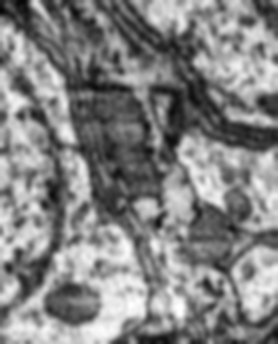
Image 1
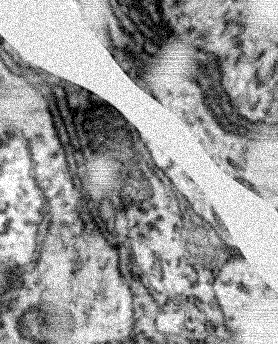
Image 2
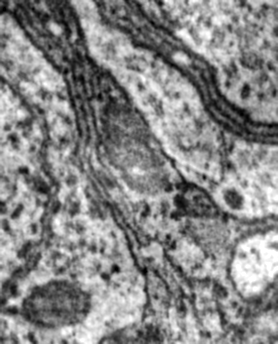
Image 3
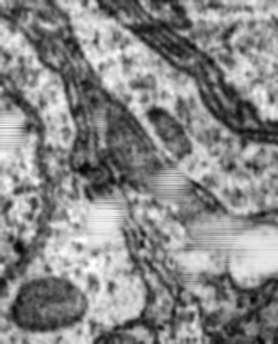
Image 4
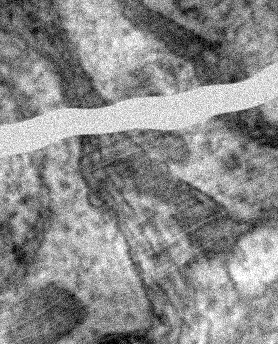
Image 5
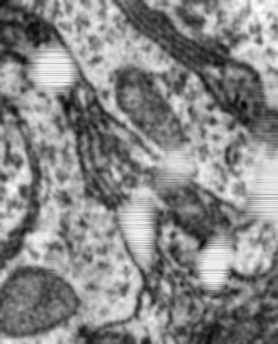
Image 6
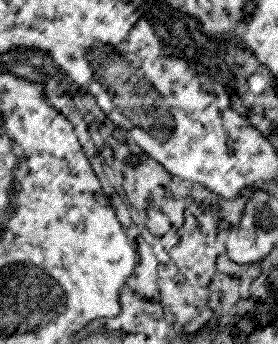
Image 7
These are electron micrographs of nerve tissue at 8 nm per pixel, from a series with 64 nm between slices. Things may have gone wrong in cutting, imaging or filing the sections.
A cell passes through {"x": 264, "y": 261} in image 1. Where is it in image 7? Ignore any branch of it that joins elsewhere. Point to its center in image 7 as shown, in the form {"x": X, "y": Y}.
{"x": 250, "y": 243}

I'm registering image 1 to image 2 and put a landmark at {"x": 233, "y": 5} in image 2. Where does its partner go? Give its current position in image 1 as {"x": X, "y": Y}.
{"x": 213, "y": 26}

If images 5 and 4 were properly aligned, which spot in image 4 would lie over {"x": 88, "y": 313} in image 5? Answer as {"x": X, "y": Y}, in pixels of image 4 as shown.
{"x": 86, "y": 305}

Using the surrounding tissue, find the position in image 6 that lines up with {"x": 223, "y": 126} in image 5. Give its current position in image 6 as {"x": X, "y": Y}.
{"x": 220, "y": 116}

